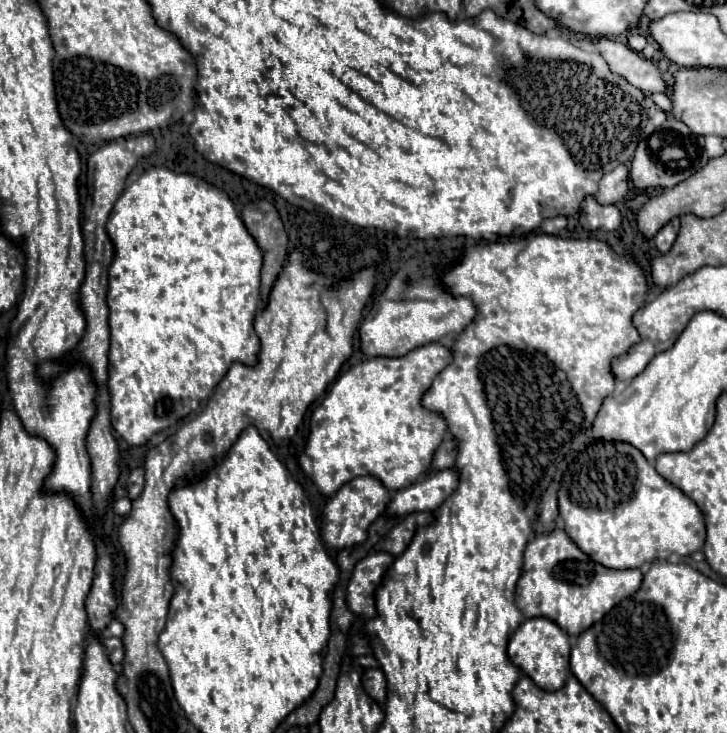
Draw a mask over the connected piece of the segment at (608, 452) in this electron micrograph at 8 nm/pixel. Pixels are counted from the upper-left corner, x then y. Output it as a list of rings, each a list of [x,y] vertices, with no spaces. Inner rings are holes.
[[[593,441],[577,455],[575,447],[563,459],[563,481],[559,483],[559,517],[565,523],[565,533],[585,551],[593,561],[609,569],[635,569],[643,563],[667,559],[671,553],[691,555],[703,549],[705,523],[699,507],[673,483],[663,479],[655,467],[643,457],[643,453],[621,441]]]

